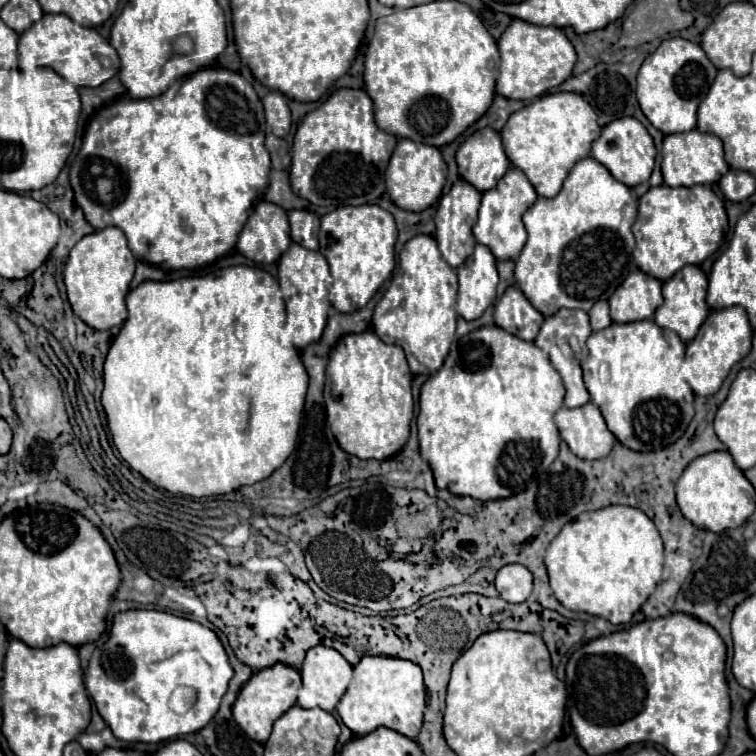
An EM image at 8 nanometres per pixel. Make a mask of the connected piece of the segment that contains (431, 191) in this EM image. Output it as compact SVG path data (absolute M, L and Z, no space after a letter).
M399 139L395 153L391 155L389 167L387 167L387 193L391 201L405 209L405 211L423 211L437 203L441 197L443 185L445 185L445 175L447 175L447 165L443 161L443 155L437 147Z

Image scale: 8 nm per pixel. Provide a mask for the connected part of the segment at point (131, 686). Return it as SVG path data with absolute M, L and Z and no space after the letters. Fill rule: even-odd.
M131 609L115 615L109 641L101 649L93 651L89 669L85 673L85 687L99 715L111 727L117 739L129 743L163 743L175 739L177 735L203 729L217 713L231 677L233 669L229 665L227 653L211 629L165 611ZM182 685L197 689L197 705L187 705L182 697L178 697L176 692L182 690Z

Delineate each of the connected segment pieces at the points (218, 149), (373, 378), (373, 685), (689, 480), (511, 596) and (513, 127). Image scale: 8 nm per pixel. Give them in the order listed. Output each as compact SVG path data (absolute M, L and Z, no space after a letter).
M207 67L201 69L189 77L183 77L175 81L163 95L153 99L121 99L117 103L103 106L96 111L85 131L85 139L81 145L79 155L75 157L69 181L75 193L75 203L83 209L87 223L93 229L105 229L105 227L119 227L125 237L129 239L129 249L135 253L135 257L143 263L157 265L161 269L195 269L203 267L207 263L213 263L217 259L232 253L235 250L239 231L243 229L247 217L251 215L251 209L261 199L263 189L267 187L271 171L269 153L265 149L265 117L263 117L263 105L255 93L255 89L235 71L221 69L221 67Z
M373 331L345 335L331 351L324 389L326 422L339 447L359 459L389 459L409 439L413 419L411 371L403 349L387 345Z
M367 655L355 667L353 681L341 697L337 713L355 737L363 737L377 727L389 727L409 739L417 739L423 723L423 711L427 707L425 699L427 691L419 665L395 657Z
M713 451L691 461L679 477L675 493L677 507L681 509L683 517L689 519L695 527L711 533L735 529L743 525L755 511L755 489L727 451Z
M505 565L497 573L497 591L509 603L523 603L533 593L533 575L523 565Z
M553 93L537 97L527 107L515 111L501 131L505 153L513 167L521 169L539 197L555 197L577 161L589 157L591 143L601 127L593 107L577 93Z

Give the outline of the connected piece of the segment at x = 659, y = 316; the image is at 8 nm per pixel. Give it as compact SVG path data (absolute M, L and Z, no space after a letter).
M685 265L679 273L675 273L669 281L663 283L663 305L655 311L653 321L659 327L671 329L675 331L683 343L689 343L695 339L701 323L707 319L709 315L709 307L705 301L705 293L707 293L707 277L705 273L695 267L695 265Z

